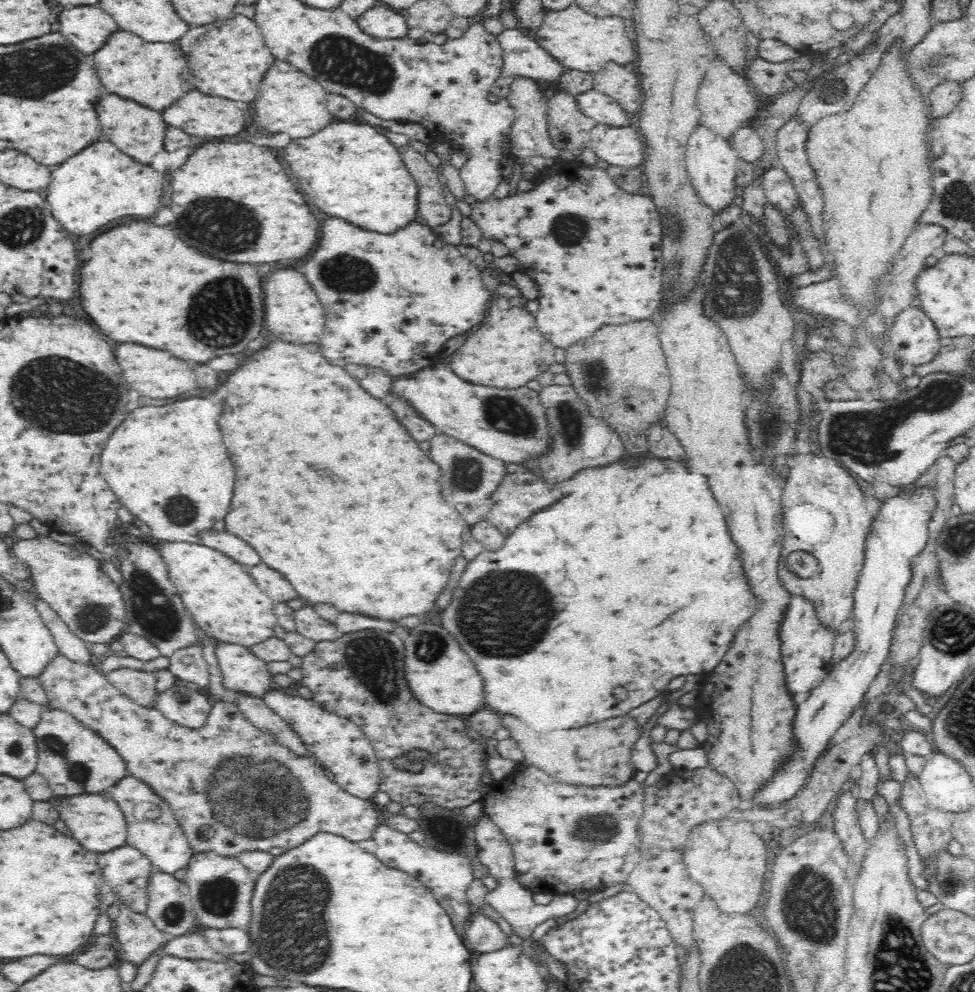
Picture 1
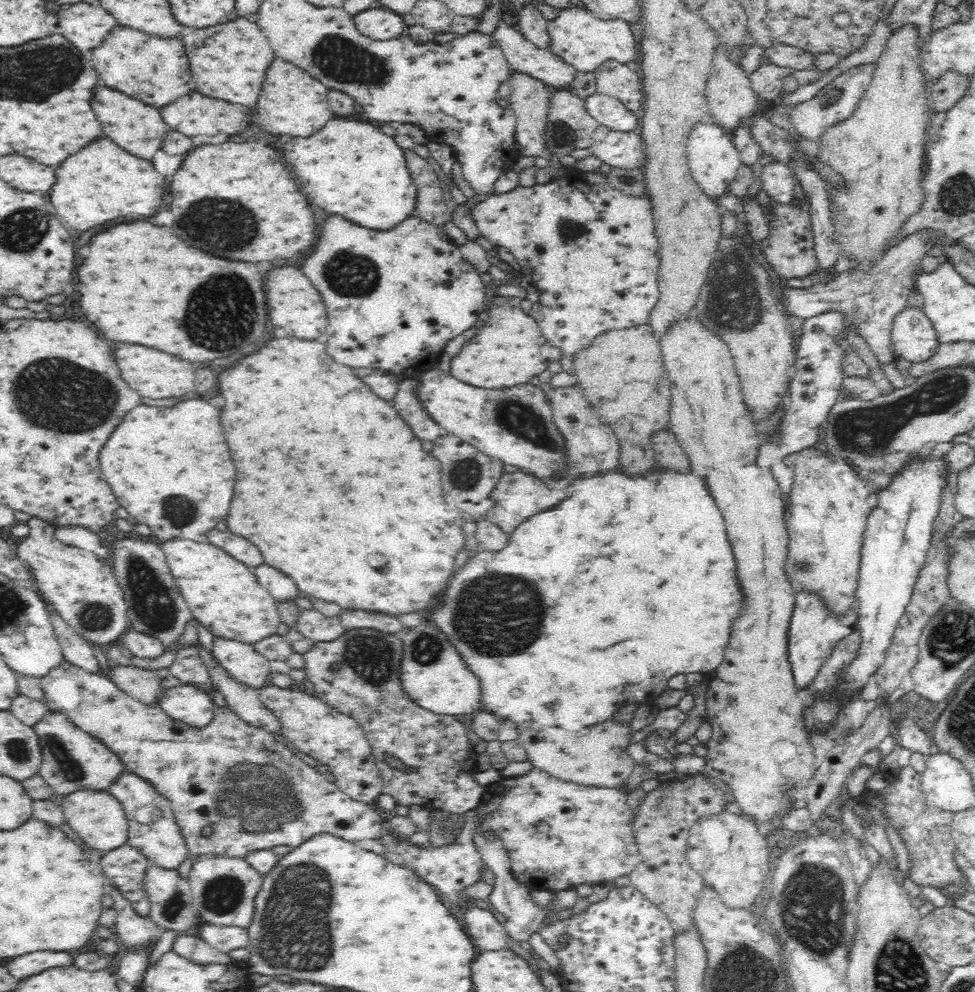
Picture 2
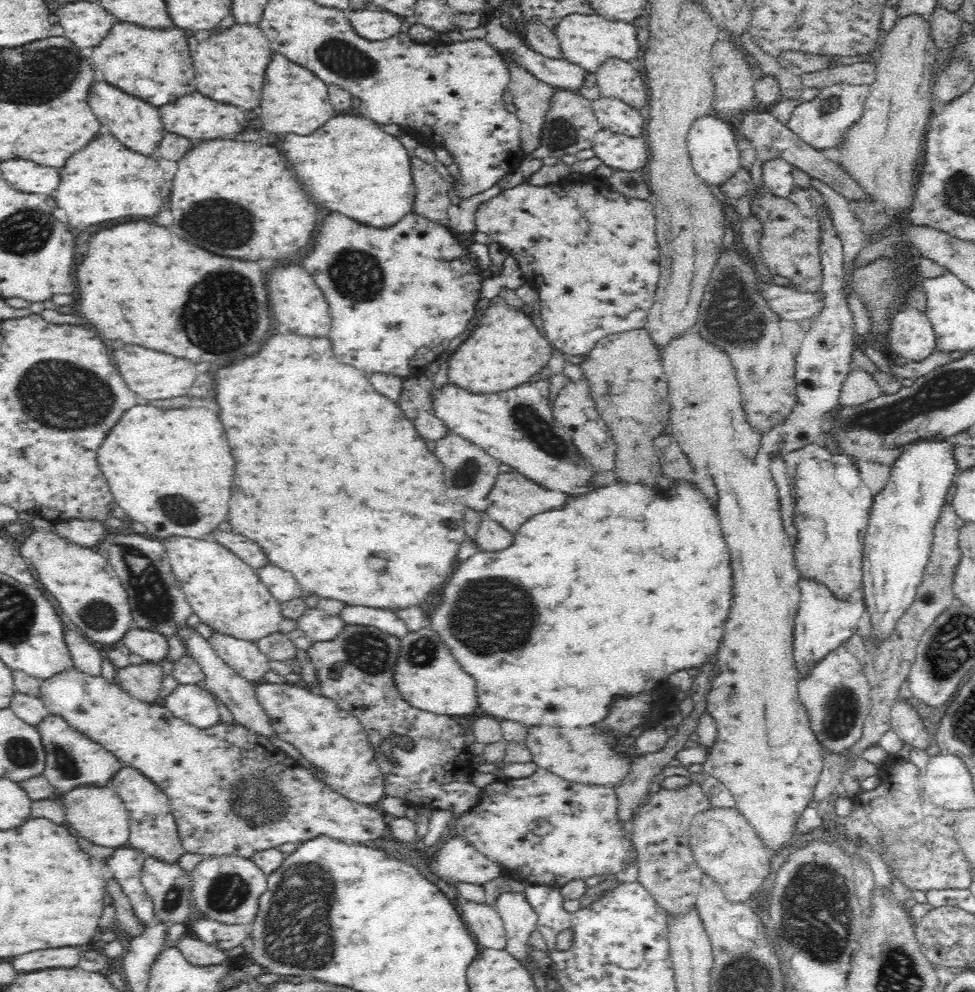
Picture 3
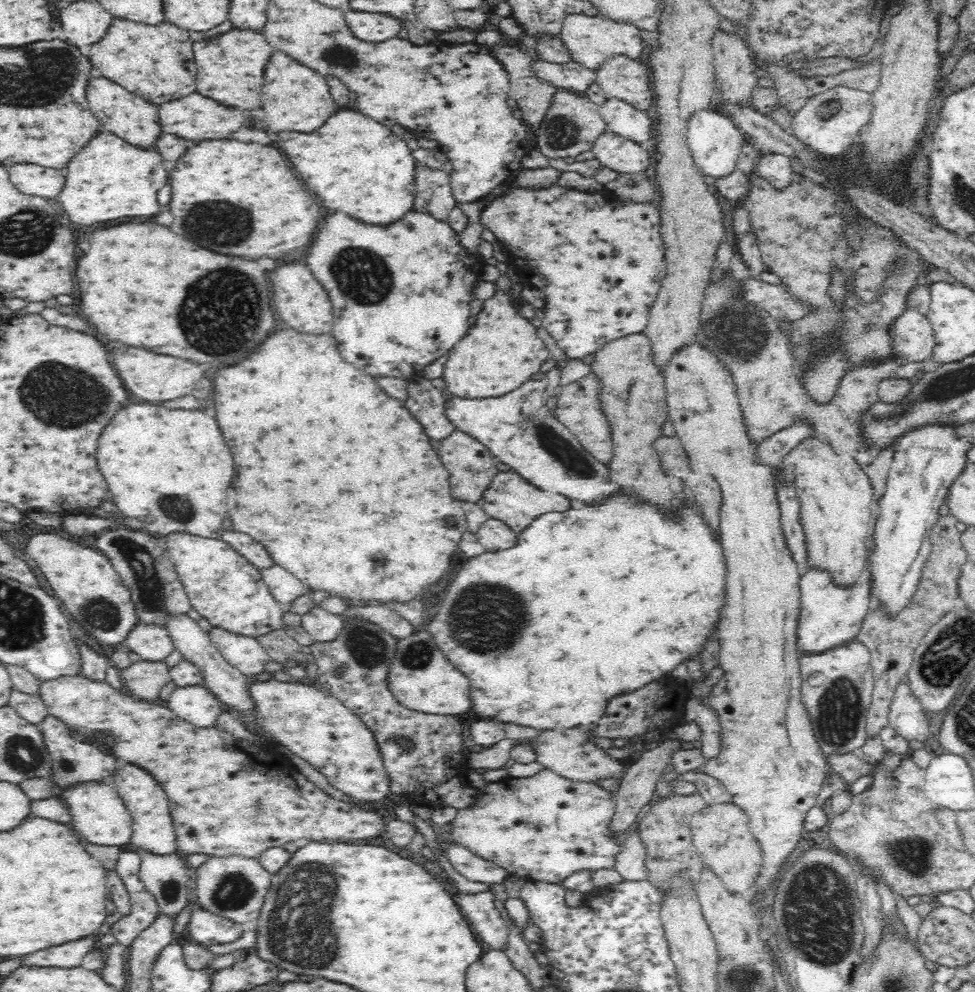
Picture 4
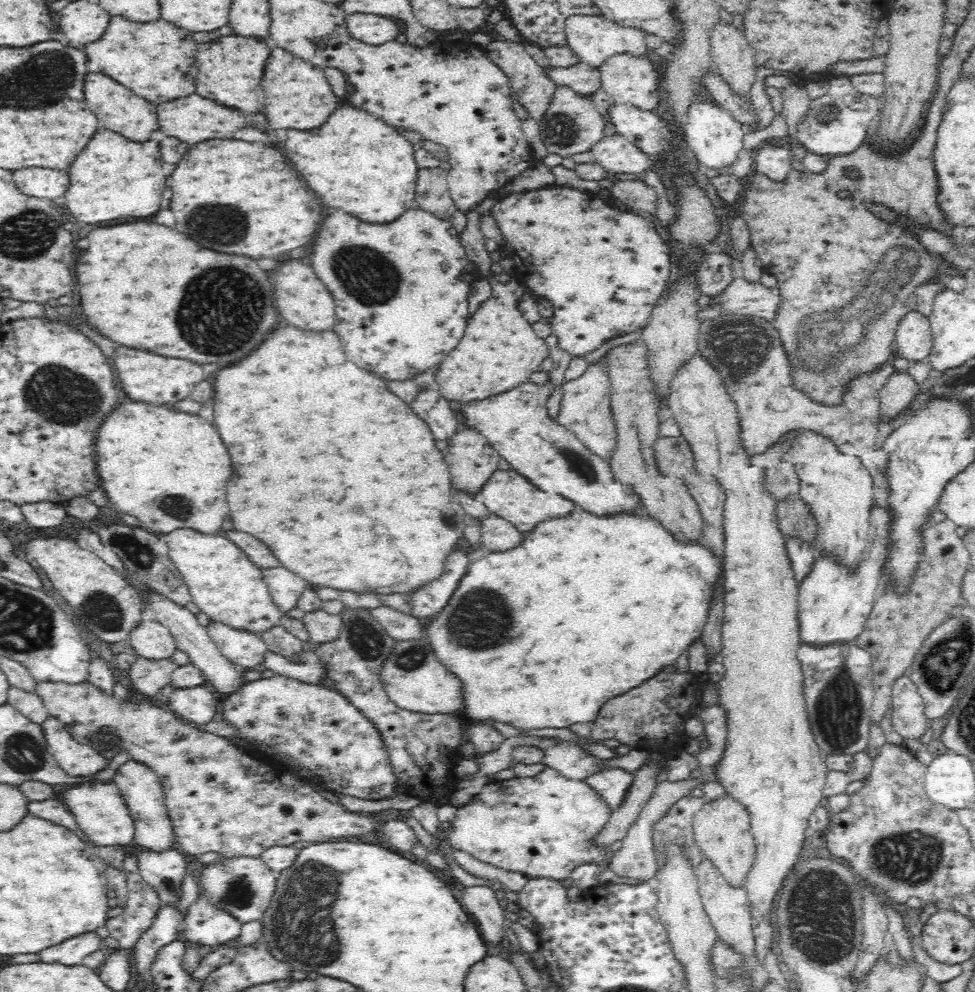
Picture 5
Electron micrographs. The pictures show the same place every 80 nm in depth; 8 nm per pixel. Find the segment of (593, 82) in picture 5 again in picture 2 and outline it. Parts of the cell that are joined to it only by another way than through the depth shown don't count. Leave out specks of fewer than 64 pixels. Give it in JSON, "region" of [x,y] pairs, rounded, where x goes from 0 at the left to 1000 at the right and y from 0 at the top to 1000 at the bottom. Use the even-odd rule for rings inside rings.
{"region":[[[512,22],[505,33],[522,65],[522,73],[534,73],[555,81],[559,86],[582,87],[590,76],[590,69],[576,63],[559,48],[551,48],[530,27]]]}

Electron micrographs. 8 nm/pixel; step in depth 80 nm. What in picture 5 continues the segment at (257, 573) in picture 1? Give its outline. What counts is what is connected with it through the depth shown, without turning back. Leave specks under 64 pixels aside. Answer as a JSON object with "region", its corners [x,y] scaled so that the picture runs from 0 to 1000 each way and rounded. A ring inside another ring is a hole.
{"region":[[[290,571],[270,574],[268,578],[271,587],[275,590],[281,608],[291,618],[304,611],[311,595],[316,593],[312,585]]]}

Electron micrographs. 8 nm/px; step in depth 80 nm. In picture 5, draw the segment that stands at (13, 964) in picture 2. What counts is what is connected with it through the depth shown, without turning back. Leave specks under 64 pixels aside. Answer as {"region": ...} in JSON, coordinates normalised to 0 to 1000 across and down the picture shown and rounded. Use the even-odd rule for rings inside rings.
{"region":[[[98,942],[80,944],[76,948],[68,948],[55,956],[47,956],[39,962],[39,970],[45,972],[66,972],[66,974],[78,974],[82,972],[94,960],[103,957],[105,948]]]}

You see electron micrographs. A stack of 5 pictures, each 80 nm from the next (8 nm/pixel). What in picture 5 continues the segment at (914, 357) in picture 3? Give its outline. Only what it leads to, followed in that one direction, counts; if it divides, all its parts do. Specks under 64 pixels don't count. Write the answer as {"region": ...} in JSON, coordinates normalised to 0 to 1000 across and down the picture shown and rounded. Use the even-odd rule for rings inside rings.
{"region":[[[935,311],[921,324],[918,333],[916,360],[930,361],[933,365],[948,363],[957,351],[953,320]]]}

